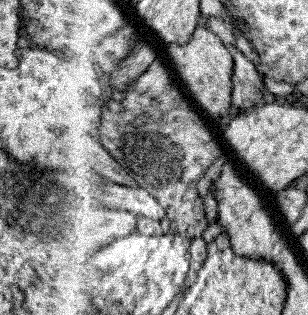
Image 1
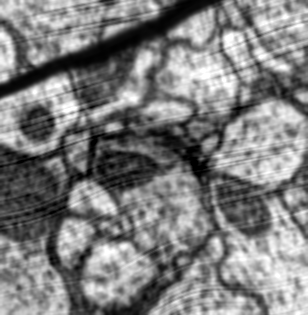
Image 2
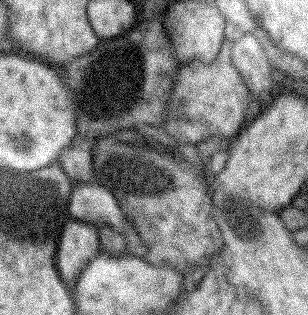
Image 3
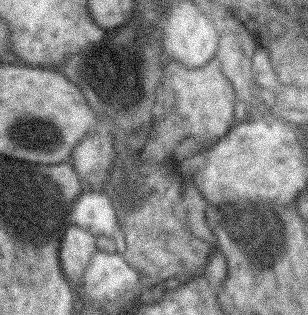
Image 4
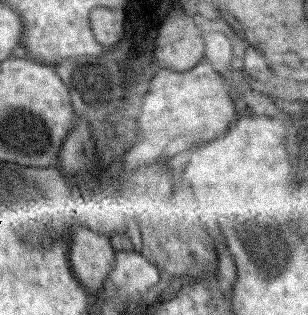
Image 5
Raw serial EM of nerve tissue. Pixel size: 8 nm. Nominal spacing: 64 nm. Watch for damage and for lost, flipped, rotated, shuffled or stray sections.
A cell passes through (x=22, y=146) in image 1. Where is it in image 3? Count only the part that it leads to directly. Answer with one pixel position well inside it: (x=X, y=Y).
(x=16, y=123)

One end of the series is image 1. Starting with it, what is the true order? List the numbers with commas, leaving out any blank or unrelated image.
1, 3, 2, 4, 5

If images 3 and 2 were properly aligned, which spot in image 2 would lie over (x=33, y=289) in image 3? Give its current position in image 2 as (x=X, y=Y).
(x=28, y=274)

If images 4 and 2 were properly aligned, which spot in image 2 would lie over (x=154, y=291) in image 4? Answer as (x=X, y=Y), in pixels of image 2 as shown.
(x=165, y=272)

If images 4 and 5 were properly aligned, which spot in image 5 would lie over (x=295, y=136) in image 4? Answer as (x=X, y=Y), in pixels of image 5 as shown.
(x=295, y=131)

